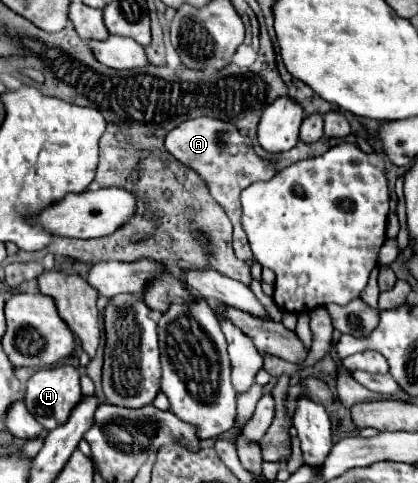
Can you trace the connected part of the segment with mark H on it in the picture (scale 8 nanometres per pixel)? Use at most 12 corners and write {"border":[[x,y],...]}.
{"border":[[44,367],[26,383],[26,409],[52,431],[80,403],[80,373]]}

